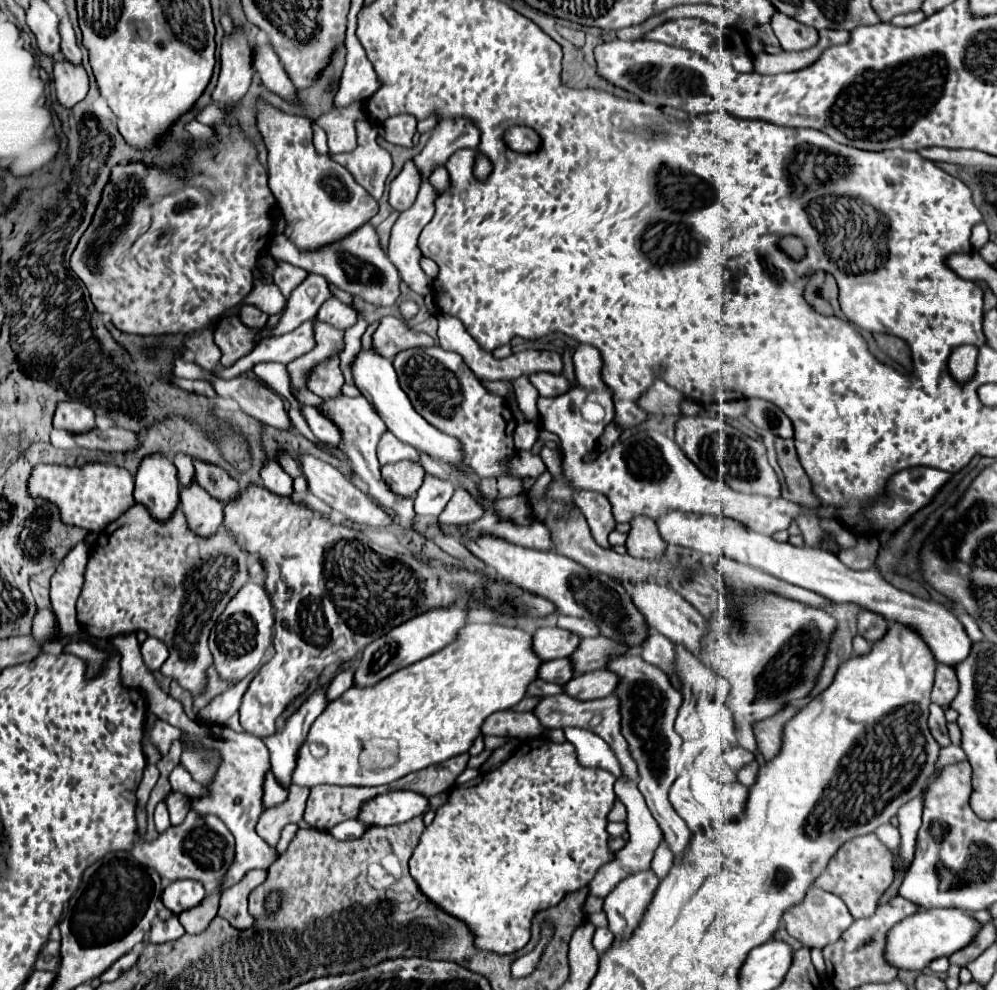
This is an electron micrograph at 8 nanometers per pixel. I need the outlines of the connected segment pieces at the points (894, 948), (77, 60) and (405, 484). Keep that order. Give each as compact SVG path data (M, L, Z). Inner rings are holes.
M921 909L915 915L903 919L887 933L885 959L897 969L925 969L933 959L951 955L963 945L969 945L979 933L981 923L977 923L969 911L963 909Z
M63 17L59 23L59 31L61 31L61 51L65 55L67 61L71 61L73 65L81 65L81 51L75 43L75 31L69 23L69 17Z
M397 461L391 465L383 465L381 475L385 483L389 483L391 491L403 497L411 497L421 487L425 469L421 467L421 463L415 463L415 461Z

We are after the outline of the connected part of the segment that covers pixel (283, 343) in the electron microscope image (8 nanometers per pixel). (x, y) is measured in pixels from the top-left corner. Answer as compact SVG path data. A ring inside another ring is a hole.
M311 321L303 323L295 331L275 337L271 341L261 341L249 355L239 359L233 367L217 371L219 377L223 379L233 379L261 361L279 361L279 363L291 363L293 359L309 353L315 347L315 335L313 335L313 325Z

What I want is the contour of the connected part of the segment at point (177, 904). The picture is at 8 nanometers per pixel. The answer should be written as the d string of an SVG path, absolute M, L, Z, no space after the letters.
M191 879L173 881L163 889L163 903L175 915L199 905L203 901L203 897L205 897L203 885L199 885L199 881L191 881Z

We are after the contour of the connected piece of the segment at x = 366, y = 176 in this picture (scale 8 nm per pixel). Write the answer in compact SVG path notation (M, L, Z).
M369 121L357 123L357 135L359 145L355 151L330 157L339 165L343 165L373 199L381 199L385 179L391 171L391 153L377 145L377 129Z

